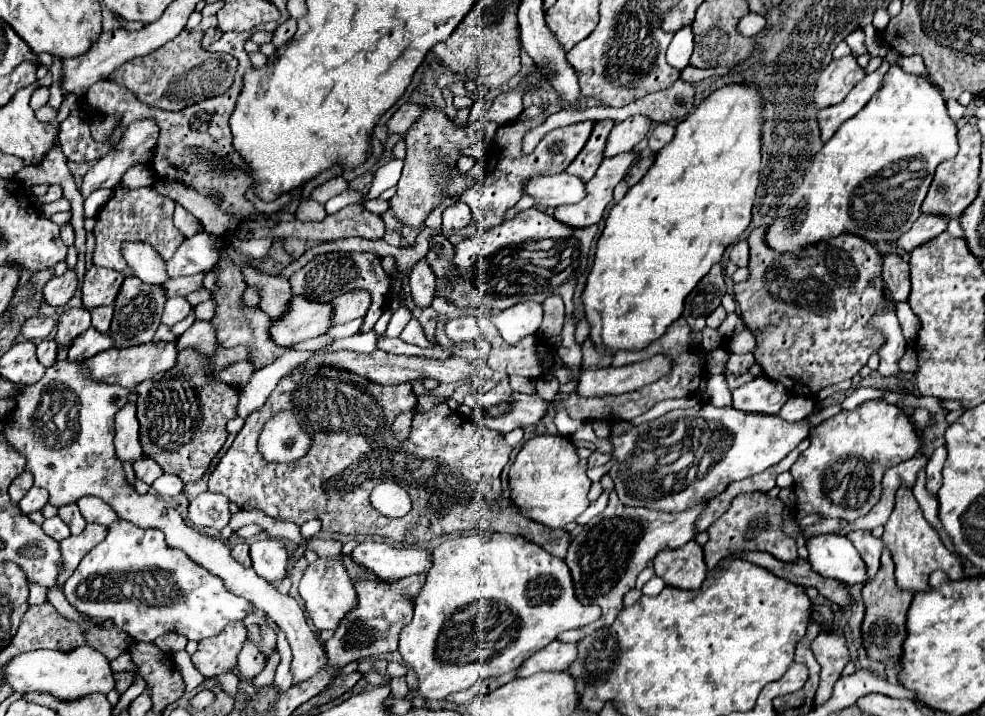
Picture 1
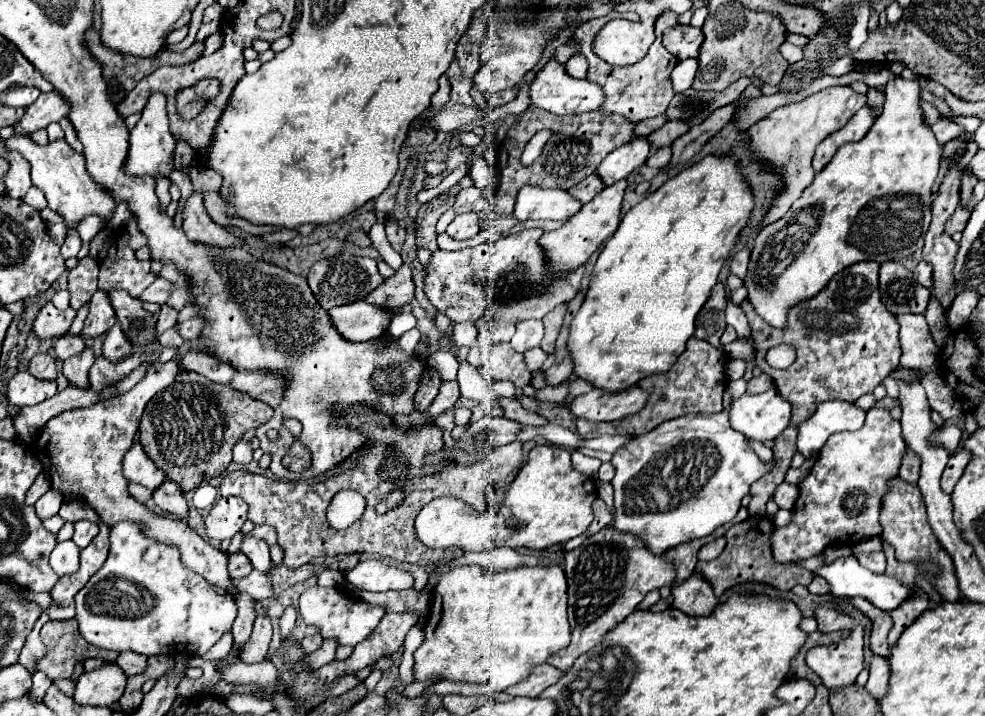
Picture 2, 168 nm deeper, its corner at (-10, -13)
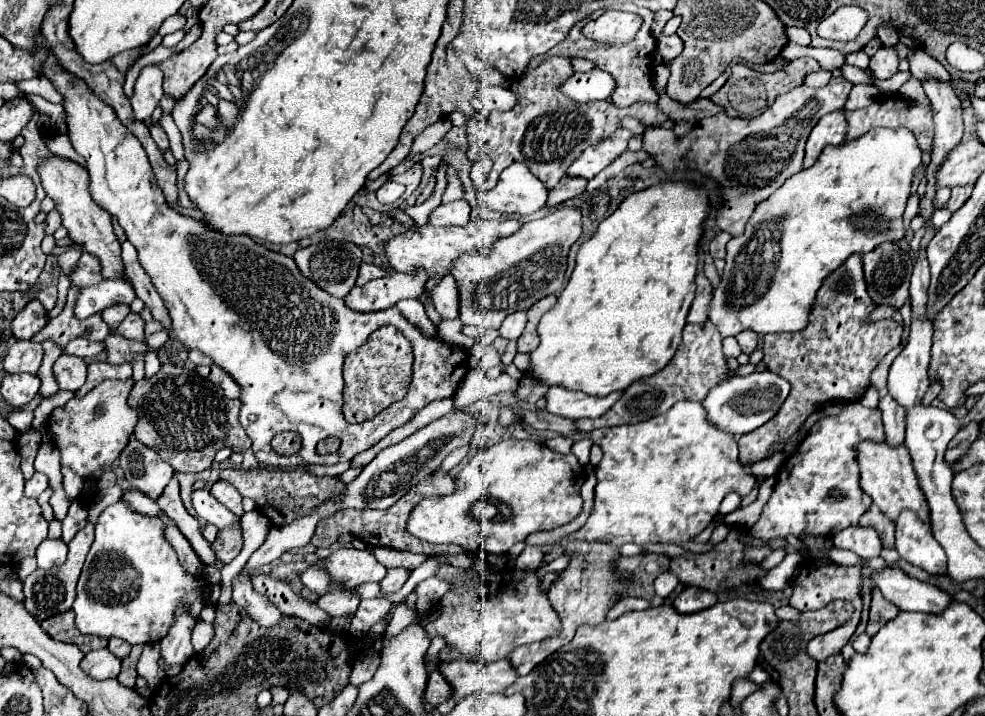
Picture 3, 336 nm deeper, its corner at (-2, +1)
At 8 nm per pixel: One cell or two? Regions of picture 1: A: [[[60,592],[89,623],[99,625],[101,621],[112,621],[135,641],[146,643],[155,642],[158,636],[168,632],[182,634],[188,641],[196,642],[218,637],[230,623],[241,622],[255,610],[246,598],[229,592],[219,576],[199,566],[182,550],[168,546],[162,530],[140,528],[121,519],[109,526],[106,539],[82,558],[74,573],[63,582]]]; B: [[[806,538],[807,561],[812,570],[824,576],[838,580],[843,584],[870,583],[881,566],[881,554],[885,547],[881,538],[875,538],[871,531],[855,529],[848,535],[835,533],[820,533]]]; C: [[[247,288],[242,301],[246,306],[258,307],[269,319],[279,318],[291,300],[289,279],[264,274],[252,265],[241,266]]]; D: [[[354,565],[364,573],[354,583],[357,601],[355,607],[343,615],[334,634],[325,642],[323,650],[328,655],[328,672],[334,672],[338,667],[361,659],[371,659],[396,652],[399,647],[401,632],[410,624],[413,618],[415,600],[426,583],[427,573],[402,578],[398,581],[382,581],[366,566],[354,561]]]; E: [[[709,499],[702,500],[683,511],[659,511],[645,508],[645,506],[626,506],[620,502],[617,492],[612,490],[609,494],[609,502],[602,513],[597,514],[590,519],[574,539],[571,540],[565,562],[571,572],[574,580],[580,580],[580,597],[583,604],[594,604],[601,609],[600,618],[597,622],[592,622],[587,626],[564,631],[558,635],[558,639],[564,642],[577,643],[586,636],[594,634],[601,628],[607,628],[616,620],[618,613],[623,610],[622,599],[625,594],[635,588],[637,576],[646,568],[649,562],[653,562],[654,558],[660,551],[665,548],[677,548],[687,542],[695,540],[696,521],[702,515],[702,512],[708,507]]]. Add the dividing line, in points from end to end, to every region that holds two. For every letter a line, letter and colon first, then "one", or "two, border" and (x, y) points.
A: one
B: two, border (846, 535), (845, 537), (853, 545), (865, 564), (867, 582)
C: two, border (247, 286), (256, 286), (260, 290), (257, 306)
D: one
E: one

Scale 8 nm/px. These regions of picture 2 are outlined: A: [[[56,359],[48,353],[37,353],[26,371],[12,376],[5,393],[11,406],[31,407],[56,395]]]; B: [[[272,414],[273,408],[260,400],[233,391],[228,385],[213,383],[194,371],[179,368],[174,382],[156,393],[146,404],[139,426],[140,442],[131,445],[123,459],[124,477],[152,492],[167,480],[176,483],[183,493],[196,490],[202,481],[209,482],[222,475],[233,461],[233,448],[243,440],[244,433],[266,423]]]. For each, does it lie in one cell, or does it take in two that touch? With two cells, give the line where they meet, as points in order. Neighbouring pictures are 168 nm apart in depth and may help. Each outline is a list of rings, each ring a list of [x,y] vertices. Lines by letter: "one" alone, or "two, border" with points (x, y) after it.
A: two, border (28, 370), (30, 374), (37, 378), (45, 381), (54, 381)
B: two, border (139, 443), (145, 454), (167, 479)

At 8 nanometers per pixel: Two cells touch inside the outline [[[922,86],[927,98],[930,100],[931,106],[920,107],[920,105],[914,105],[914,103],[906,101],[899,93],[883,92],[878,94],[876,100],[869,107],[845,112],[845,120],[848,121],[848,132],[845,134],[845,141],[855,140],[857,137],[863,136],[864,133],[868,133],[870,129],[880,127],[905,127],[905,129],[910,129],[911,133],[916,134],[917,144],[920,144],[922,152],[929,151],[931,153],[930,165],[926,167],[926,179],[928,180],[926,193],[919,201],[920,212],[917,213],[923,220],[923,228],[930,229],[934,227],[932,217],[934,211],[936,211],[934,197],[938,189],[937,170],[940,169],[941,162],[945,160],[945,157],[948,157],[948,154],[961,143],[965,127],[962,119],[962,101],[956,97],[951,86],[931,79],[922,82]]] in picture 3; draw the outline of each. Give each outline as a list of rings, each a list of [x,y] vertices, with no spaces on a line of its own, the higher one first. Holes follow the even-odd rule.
[[[931,79],[922,82],[922,86],[927,98],[930,100],[931,109],[933,111],[934,135],[933,148],[930,152],[930,165],[926,167],[926,179],[928,180],[928,183],[926,183],[926,193],[919,201],[920,212],[917,214],[920,215],[920,218],[923,220],[923,228],[930,229],[931,227],[934,227],[932,217],[934,215],[934,211],[936,211],[936,207],[934,207],[934,197],[938,189],[936,180],[937,170],[940,169],[941,162],[945,160],[945,157],[948,157],[948,154],[961,143],[965,127],[962,119],[962,101],[956,97],[956,94],[952,91],[951,86]]]
[[[883,92],[878,94],[869,107],[855,109],[854,111],[845,112],[845,120],[848,121],[848,132],[845,134],[845,141],[855,140],[861,137],[864,133],[868,133],[870,129],[888,127],[910,129],[911,133],[916,134],[917,144],[920,144],[920,149],[931,152],[933,148],[933,111],[931,106],[920,107],[906,101],[899,93]]]

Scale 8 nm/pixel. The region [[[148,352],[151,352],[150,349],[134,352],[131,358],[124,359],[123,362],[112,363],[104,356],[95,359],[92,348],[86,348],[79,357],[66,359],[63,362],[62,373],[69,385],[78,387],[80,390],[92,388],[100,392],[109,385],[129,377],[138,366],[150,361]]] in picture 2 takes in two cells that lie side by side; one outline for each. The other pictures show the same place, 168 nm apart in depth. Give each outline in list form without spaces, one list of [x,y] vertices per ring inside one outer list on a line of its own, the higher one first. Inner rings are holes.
[[[86,348],[79,357],[66,359],[63,362],[64,369],[62,373],[70,383],[69,385],[78,387],[80,390],[89,390],[89,372],[92,364],[94,364],[94,355],[92,348]]]
[[[145,349],[143,352],[134,352],[131,358],[118,363],[108,362],[104,356],[95,359],[89,372],[90,388],[100,392],[109,385],[116,384],[125,377],[129,377],[138,366],[150,361],[148,352],[151,352],[150,349]]]

